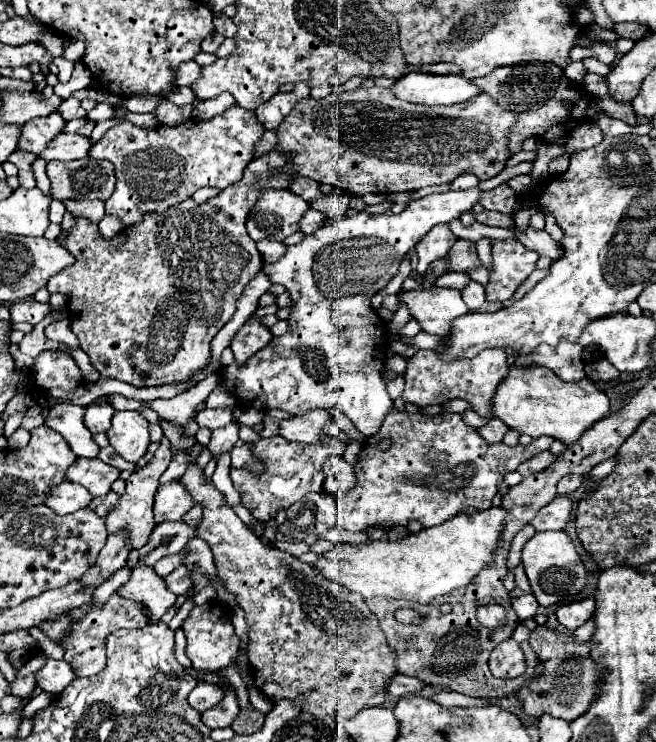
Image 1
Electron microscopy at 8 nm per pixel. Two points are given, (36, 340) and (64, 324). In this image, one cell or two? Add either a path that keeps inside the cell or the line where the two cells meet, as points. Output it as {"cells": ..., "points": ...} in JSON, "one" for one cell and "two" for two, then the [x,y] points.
{"cells":"two","points":[[54,322],[52,322],[45,329],[46,336],[50,340],[62,342],[68,345],[69,347]]}

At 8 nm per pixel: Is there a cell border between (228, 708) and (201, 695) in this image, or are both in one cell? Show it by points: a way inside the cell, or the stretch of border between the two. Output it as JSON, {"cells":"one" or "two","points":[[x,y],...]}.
{"cells":"two","points":[[201,715],[221,702],[224,693],[219,687]]}

